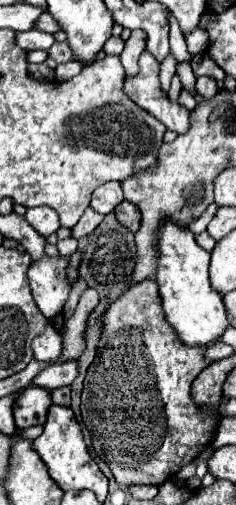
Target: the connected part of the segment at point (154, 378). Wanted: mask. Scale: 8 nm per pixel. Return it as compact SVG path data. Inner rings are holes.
M147 278L129 288L119 300L105 308L101 318L101 340L97 354L87 368L81 394L81 418L91 432L97 456L111 468L119 486L129 484L163 484L175 476L179 468L193 462L217 434L217 420L203 412L191 398L191 382L203 368L211 364L205 358L207 346L187 346L165 318L157 282Z

